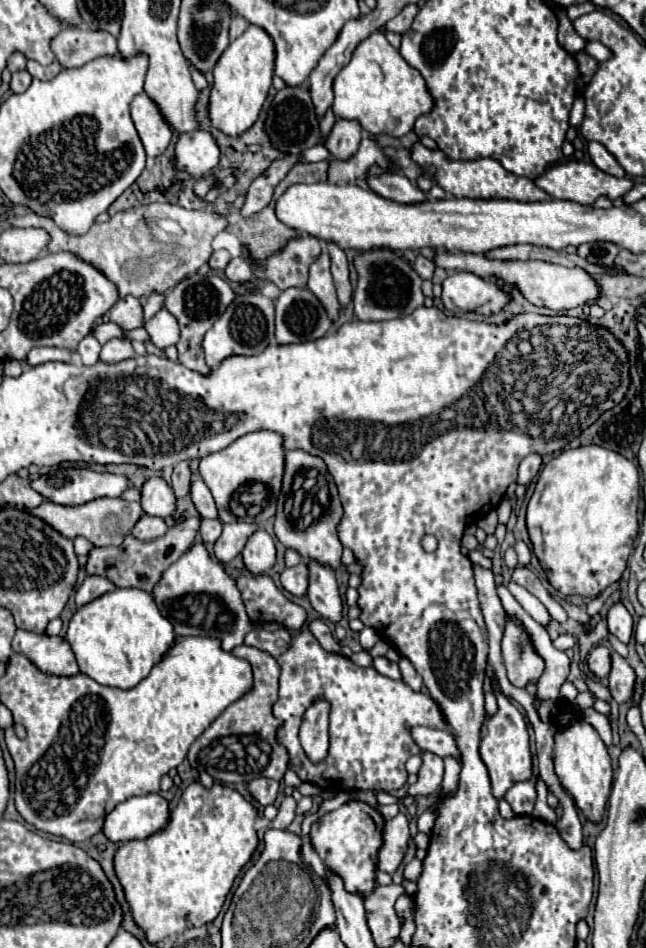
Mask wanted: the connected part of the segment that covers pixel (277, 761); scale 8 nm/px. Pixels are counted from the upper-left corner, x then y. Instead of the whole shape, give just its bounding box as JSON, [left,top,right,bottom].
[188,645,290,783]

